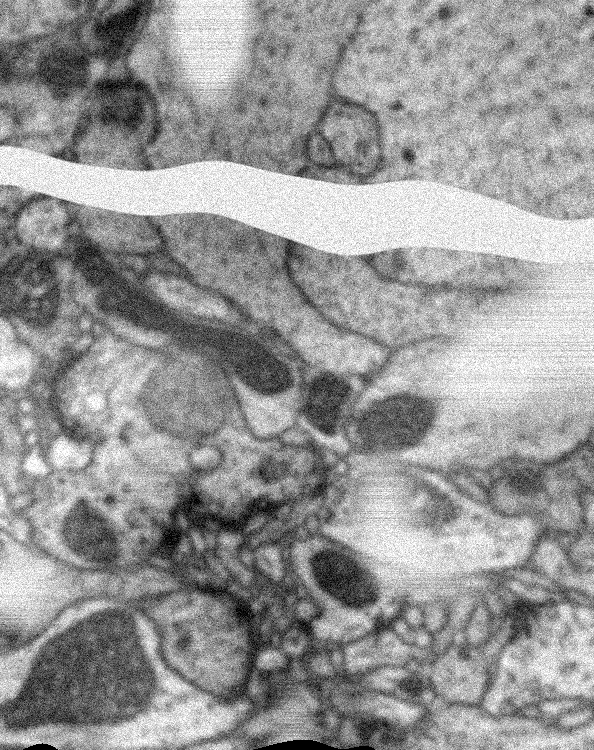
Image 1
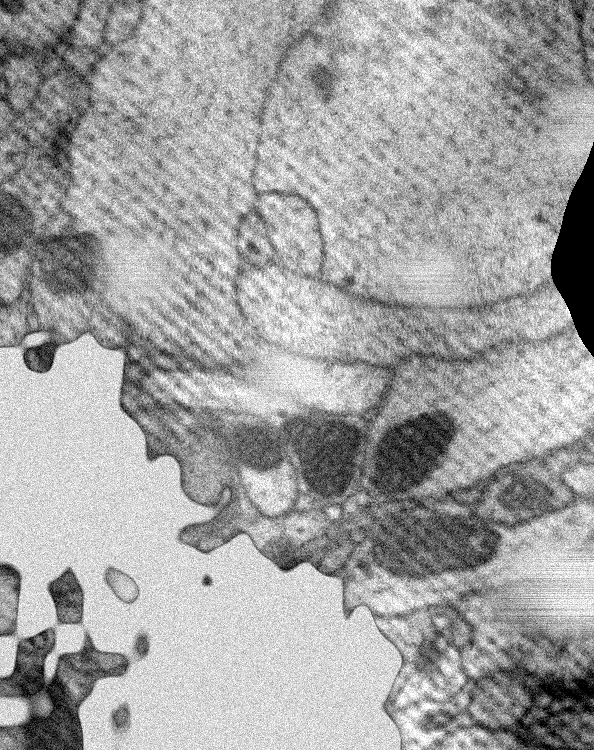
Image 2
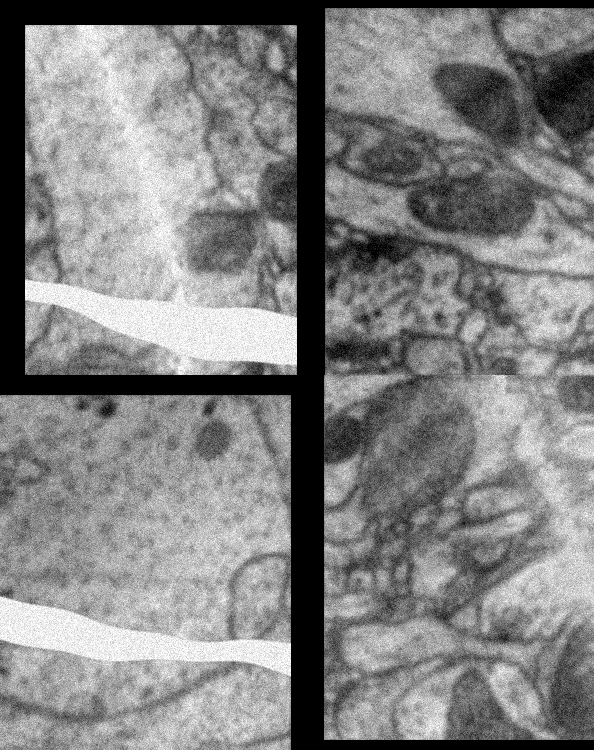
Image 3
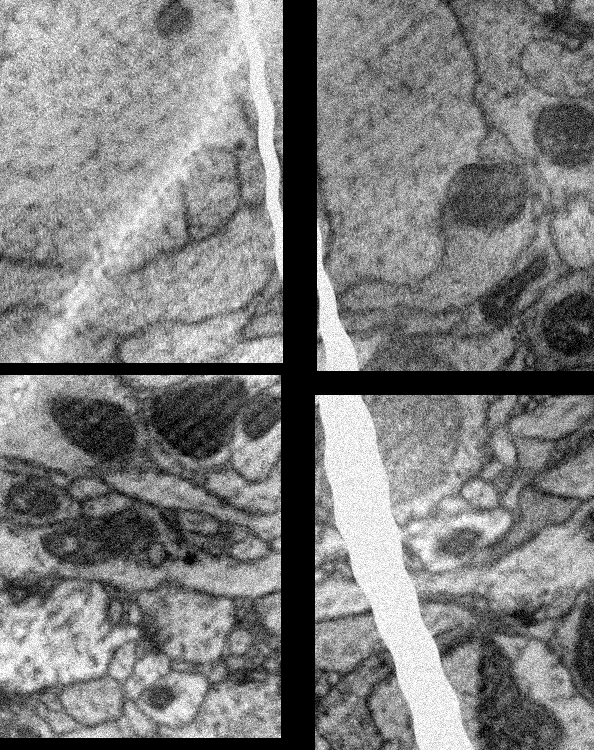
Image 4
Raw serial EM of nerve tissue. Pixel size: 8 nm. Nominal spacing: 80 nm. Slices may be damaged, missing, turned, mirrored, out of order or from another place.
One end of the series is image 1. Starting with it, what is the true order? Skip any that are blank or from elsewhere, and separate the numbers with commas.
1, 2, 3, 4

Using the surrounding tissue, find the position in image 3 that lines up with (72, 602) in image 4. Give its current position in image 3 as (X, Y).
(427, 263)

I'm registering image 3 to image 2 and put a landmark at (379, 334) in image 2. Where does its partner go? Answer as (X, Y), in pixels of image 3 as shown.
(181, 732)

